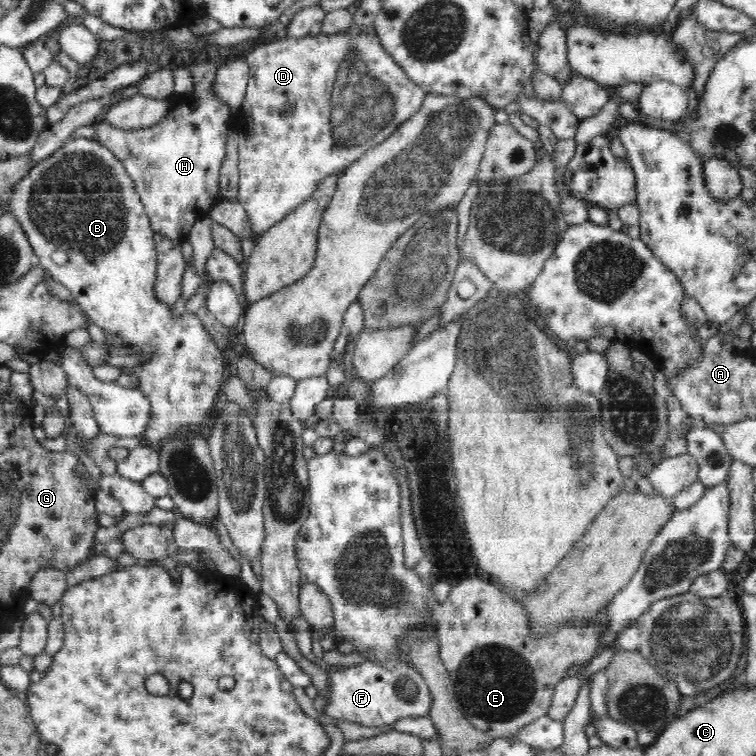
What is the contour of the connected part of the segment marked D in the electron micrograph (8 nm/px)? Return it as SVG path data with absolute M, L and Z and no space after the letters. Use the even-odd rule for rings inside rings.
M352 23L347 30L338 31L326 35L326 33L318 33L312 36L305 36L302 38L288 38L284 40L274 39L271 42L258 44L256 48L252 48L248 52L248 70L249 80L247 84L247 91L244 97L244 102L239 110L236 112L233 126L239 134L238 150L239 150L239 192L237 202L244 208L248 214L248 223L251 224L252 233L256 235L263 235L266 230L279 225L287 218L288 213L294 212L295 208L303 205L308 201L319 188L320 181L323 178L340 176L348 167L358 162L364 154L376 145L387 140L392 133L396 132L404 121L410 120L411 116L418 112L420 105L424 102L425 92L416 83L410 80L410 77L392 60L386 49L382 49L380 39L376 37L376 33L372 30L372 26L365 32L360 31L360 26Z

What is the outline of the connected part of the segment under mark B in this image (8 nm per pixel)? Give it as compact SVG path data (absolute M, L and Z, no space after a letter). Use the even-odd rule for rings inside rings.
M95 137L68 140L52 156L39 161L30 170L27 181L21 180L14 186L8 206L8 211L24 230L44 272L72 293L93 323L110 334L117 332L122 342L140 350L136 356L143 363L131 368L131 374L138 378L137 389L146 395L151 404L150 418L143 432L149 446L162 444L180 430L200 431L208 424L225 382L225 354L228 349L218 348L196 313L186 310L176 317L172 315L173 306L157 301L154 294L157 271L155 233L136 193L136 186L120 159ZM60 250L70 254L64 262L54 260Z

